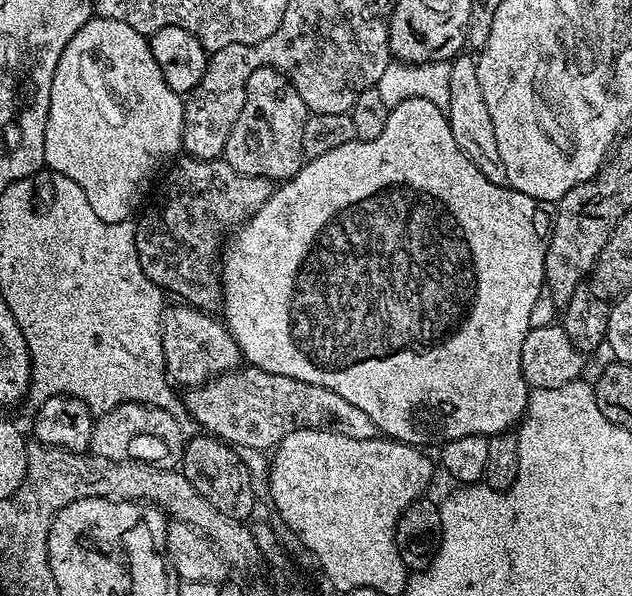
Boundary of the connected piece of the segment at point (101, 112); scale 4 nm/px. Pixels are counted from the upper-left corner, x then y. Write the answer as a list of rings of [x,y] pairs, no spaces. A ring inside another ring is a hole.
[[[99,17],[89,19],[86,25],[82,25],[82,29],[78,29],[78,33],[74,33],[74,37],[70,37],[66,49],[62,49],[62,57],[58,57],[58,69],[54,69],[54,85],[50,85],[50,109],[46,121],[44,162],[47,170],[62,173],[77,182],[78,185],[82,185],[82,193],[86,193],[86,201],[90,201],[90,209],[94,209],[94,213],[98,213],[98,217],[102,217],[102,221],[123,223],[131,220],[137,214],[138,208],[145,202],[144,190],[147,189],[148,182],[152,178],[155,180],[161,168],[181,154],[183,145],[184,99],[178,93],[174,93],[174,89],[170,89],[170,85],[166,85],[166,77],[162,77],[162,69],[158,69],[158,61],[154,61],[151,42],[145,35],[138,33],[138,29],[130,29],[130,25],[126,25],[122,21]]]

